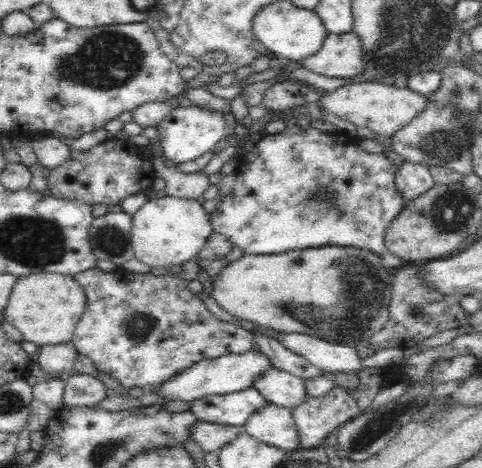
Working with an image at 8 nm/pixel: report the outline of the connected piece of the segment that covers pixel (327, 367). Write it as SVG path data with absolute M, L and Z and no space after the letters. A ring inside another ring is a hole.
M280 333L276 336L277 340L282 343L288 350L303 356L310 364L322 369L324 372L344 371L358 373L364 367L360 364L362 358L356 352L355 347L340 343L326 342L324 339L316 338L312 335L302 333Z

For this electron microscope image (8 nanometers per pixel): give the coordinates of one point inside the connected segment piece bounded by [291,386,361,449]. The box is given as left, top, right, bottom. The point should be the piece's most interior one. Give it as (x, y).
(317, 417)

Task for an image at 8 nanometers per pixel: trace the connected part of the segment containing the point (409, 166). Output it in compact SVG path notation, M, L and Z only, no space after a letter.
M405 162L397 168L398 176L394 178L396 191L404 200L410 201L425 194L430 188L434 188L434 178L430 169L425 165Z

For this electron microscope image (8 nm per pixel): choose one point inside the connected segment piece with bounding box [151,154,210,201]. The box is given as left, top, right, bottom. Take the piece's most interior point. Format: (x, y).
(192, 186)

